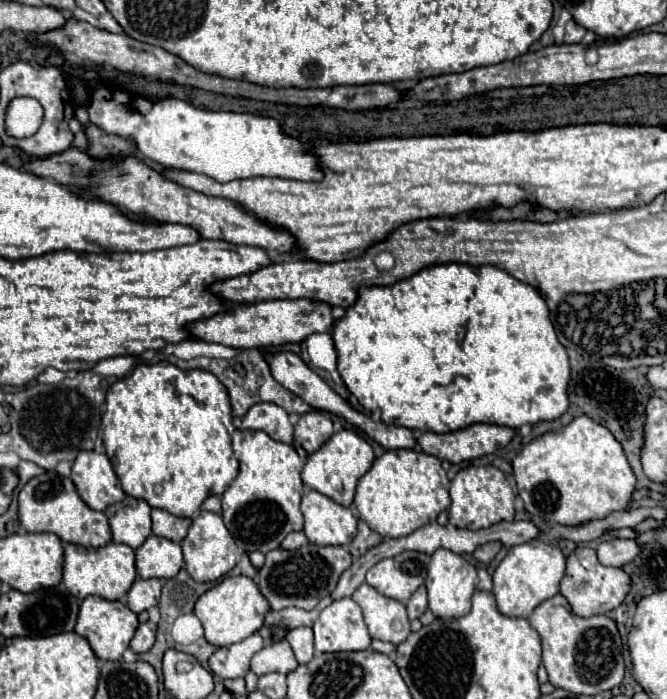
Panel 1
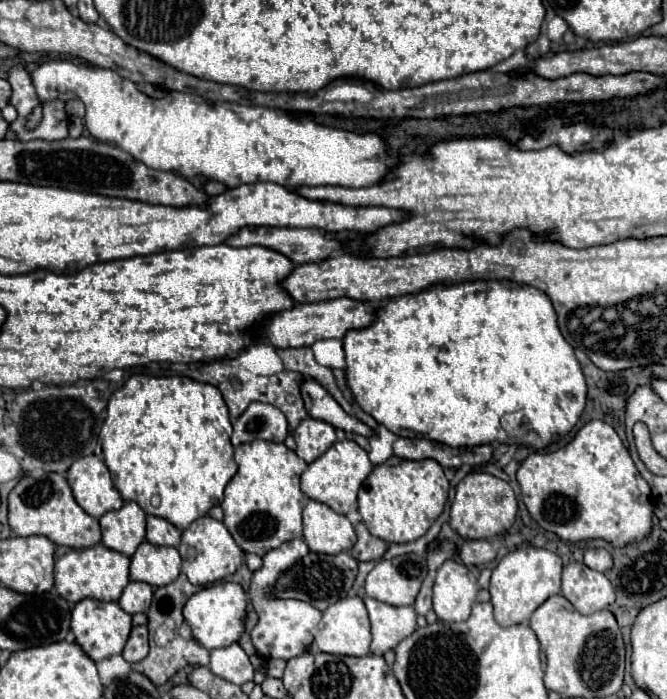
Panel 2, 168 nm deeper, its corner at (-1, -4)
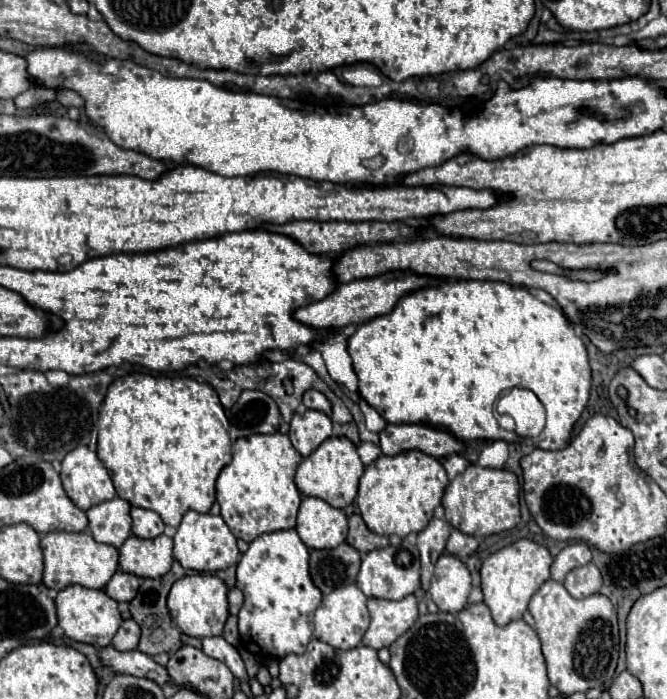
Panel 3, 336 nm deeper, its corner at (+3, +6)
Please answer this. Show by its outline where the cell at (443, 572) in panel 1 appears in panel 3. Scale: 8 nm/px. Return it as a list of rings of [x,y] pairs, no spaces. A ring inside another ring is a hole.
[[[443,553],[435,563],[435,573],[427,593],[441,611],[457,613],[465,607],[471,591],[471,573],[469,569],[453,555]]]

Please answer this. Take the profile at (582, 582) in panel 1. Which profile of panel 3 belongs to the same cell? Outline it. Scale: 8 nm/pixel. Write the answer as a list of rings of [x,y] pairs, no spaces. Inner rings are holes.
[[[587,563],[587,565],[577,567],[571,573],[567,573],[563,585],[577,599],[589,597],[593,593],[599,593],[599,589],[601,589],[601,571],[593,563]]]

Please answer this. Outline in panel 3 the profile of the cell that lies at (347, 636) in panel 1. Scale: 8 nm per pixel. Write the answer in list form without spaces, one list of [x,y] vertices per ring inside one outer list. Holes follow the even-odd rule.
[[[355,583],[345,585],[343,589],[335,589],[327,597],[323,597],[323,603],[319,605],[319,609],[315,611],[315,617],[313,617],[313,637],[319,641],[325,641],[327,645],[341,649],[341,651],[357,647],[361,643],[367,627],[369,627],[367,597]]]

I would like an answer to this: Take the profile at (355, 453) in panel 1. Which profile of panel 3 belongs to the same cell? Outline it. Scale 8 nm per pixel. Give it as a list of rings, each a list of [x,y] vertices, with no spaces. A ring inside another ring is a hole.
[[[333,437],[333,439],[323,441],[323,445],[319,445],[319,449],[315,449],[309,457],[305,457],[301,461],[301,465],[297,467],[297,473],[295,473],[295,485],[303,495],[319,497],[319,499],[327,501],[329,505],[343,509],[343,507],[351,505],[357,495],[357,485],[363,475],[363,467],[365,465],[361,463],[361,459],[357,455],[357,447],[345,437]]]

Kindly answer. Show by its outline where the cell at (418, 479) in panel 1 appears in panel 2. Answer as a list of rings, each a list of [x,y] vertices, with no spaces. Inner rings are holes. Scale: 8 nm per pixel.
[[[389,459],[375,465],[359,489],[359,513],[369,533],[387,543],[409,543],[427,533],[443,513],[449,497],[449,481],[435,459]]]

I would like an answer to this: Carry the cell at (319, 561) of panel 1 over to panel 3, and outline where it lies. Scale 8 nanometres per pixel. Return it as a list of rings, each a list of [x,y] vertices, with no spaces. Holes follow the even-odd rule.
[[[341,543],[335,549],[311,551],[311,579],[323,595],[331,593],[337,587],[355,583],[359,565],[359,551],[347,543]]]

